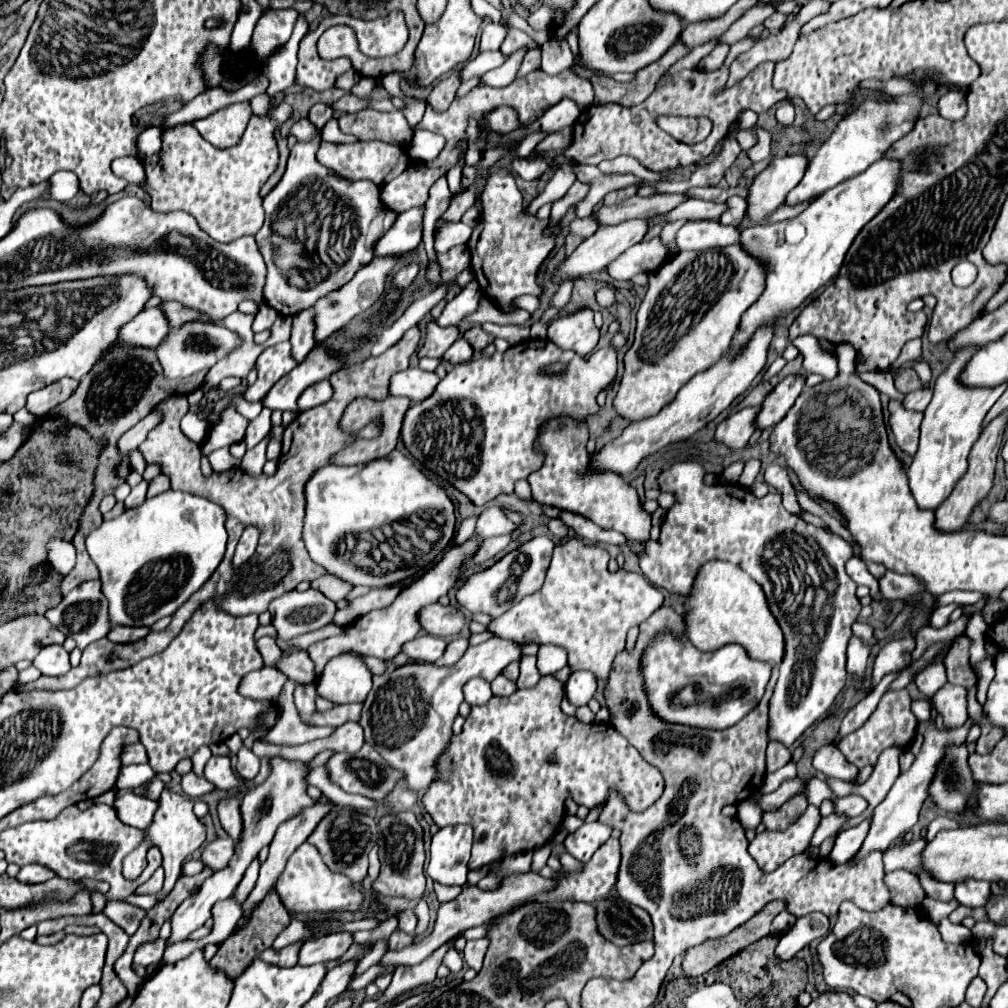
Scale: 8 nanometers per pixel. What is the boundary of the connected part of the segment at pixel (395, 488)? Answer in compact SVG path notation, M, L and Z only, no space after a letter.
M394 449L391 452L391 456L385 456L385 458L379 458L375 462L367 462L367 464L361 464L361 466L343 466L343 468L321 468L317 472L311 474L311 478L307 480L305 484L305 526L303 526L303 540L305 540L305 546L309 550L309 556L313 562L317 562L319 566L323 566L327 572L333 572L337 574L341 580L347 580L351 584L363 584L363 586L389 586L389 584L397 584L397 582L403 582L407 580L413 572L421 570L421 564L419 566L413 566L411 570L399 570L399 572L387 572L387 574L381 574L381 576L373 576L369 572L363 572L361 568L341 560L337 556L337 550L339 550L339 540L345 536L345 534L357 535L359 533L375 530L381 528L383 524L389 524L389 522L395 522L395 520L403 520L407 518L409 514L419 514L419 512L425 512L425 510L437 510L437 512L443 512L447 514L447 544L449 540L453 538L453 532L455 532L455 506L453 502L449 500L449 496L445 494L443 488L435 486L422 471L419 469L416 461L409 455L405 455L402 452L397 452Z

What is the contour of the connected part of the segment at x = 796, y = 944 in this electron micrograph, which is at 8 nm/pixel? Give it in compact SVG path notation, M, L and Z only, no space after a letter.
M815 912L801 916L795 922L795 926L791 926L787 932L781 934L779 944L775 948L775 956L781 960L789 960L813 940L827 936L827 932L829 932L829 918L825 914Z

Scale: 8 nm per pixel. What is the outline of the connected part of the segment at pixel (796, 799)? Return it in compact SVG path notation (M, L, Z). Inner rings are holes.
M795 794L779 810L763 812L763 824L767 830L785 830L805 812L805 808L807 808L807 798L803 794Z

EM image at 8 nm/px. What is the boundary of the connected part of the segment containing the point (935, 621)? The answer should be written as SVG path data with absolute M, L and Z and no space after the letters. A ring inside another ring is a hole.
M951 603L945 606L936 608L929 619L929 625L939 629L949 624L949 616L959 605Z

